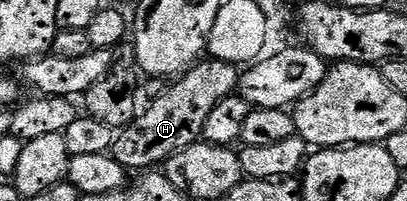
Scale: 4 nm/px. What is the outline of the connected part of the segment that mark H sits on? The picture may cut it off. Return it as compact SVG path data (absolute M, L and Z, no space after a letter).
M206 58L180 76L164 94L135 117L133 123L116 137L110 154L127 170L150 170L163 165L180 150L197 143L212 109L225 96L235 95L240 75L239 65Z

